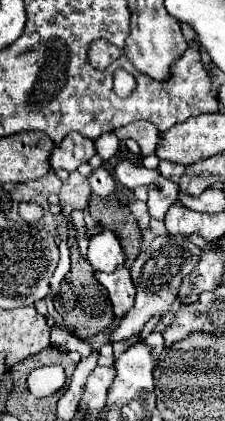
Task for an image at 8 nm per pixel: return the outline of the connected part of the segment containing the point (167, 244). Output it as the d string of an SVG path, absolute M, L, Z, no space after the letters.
M163 234L157 236L151 246L147 250L143 250L137 260L133 262L131 268L131 278L133 284L137 288L137 298L135 298L135 306L127 312L127 316L119 322L119 326L115 328L115 332L111 334L111 340L131 340L133 336L137 336L145 322L153 316L153 314L165 314L171 304L177 298L177 290L181 286L181 278L185 278L187 274L193 272L193 268L199 264L203 250L199 246L195 246L193 242L187 240L187 236L183 234Z

